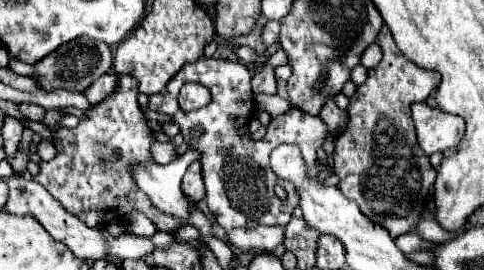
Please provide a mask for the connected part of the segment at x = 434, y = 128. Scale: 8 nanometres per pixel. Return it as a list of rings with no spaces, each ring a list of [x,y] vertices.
[[[427,102],[411,106],[419,146],[427,156],[457,146],[465,134],[463,118],[431,108]]]

